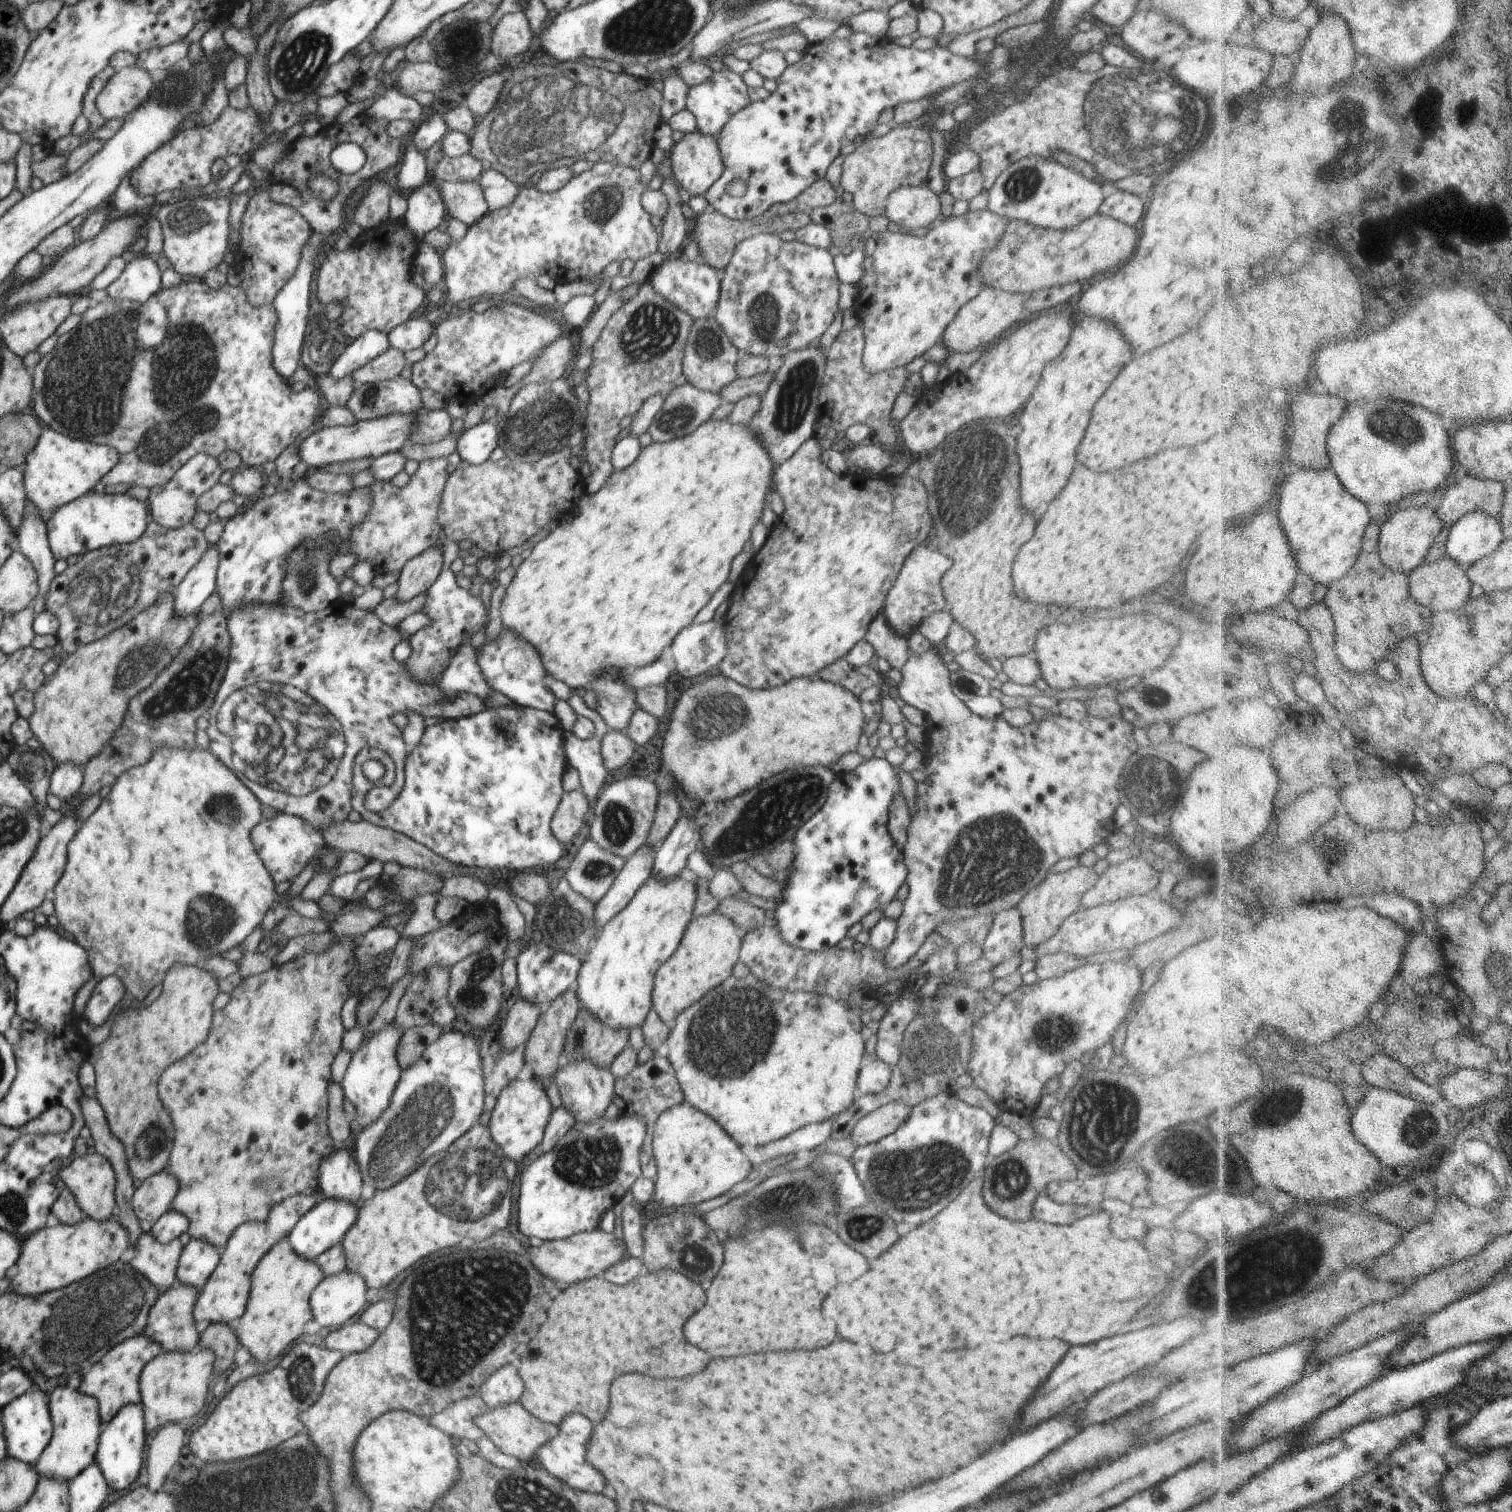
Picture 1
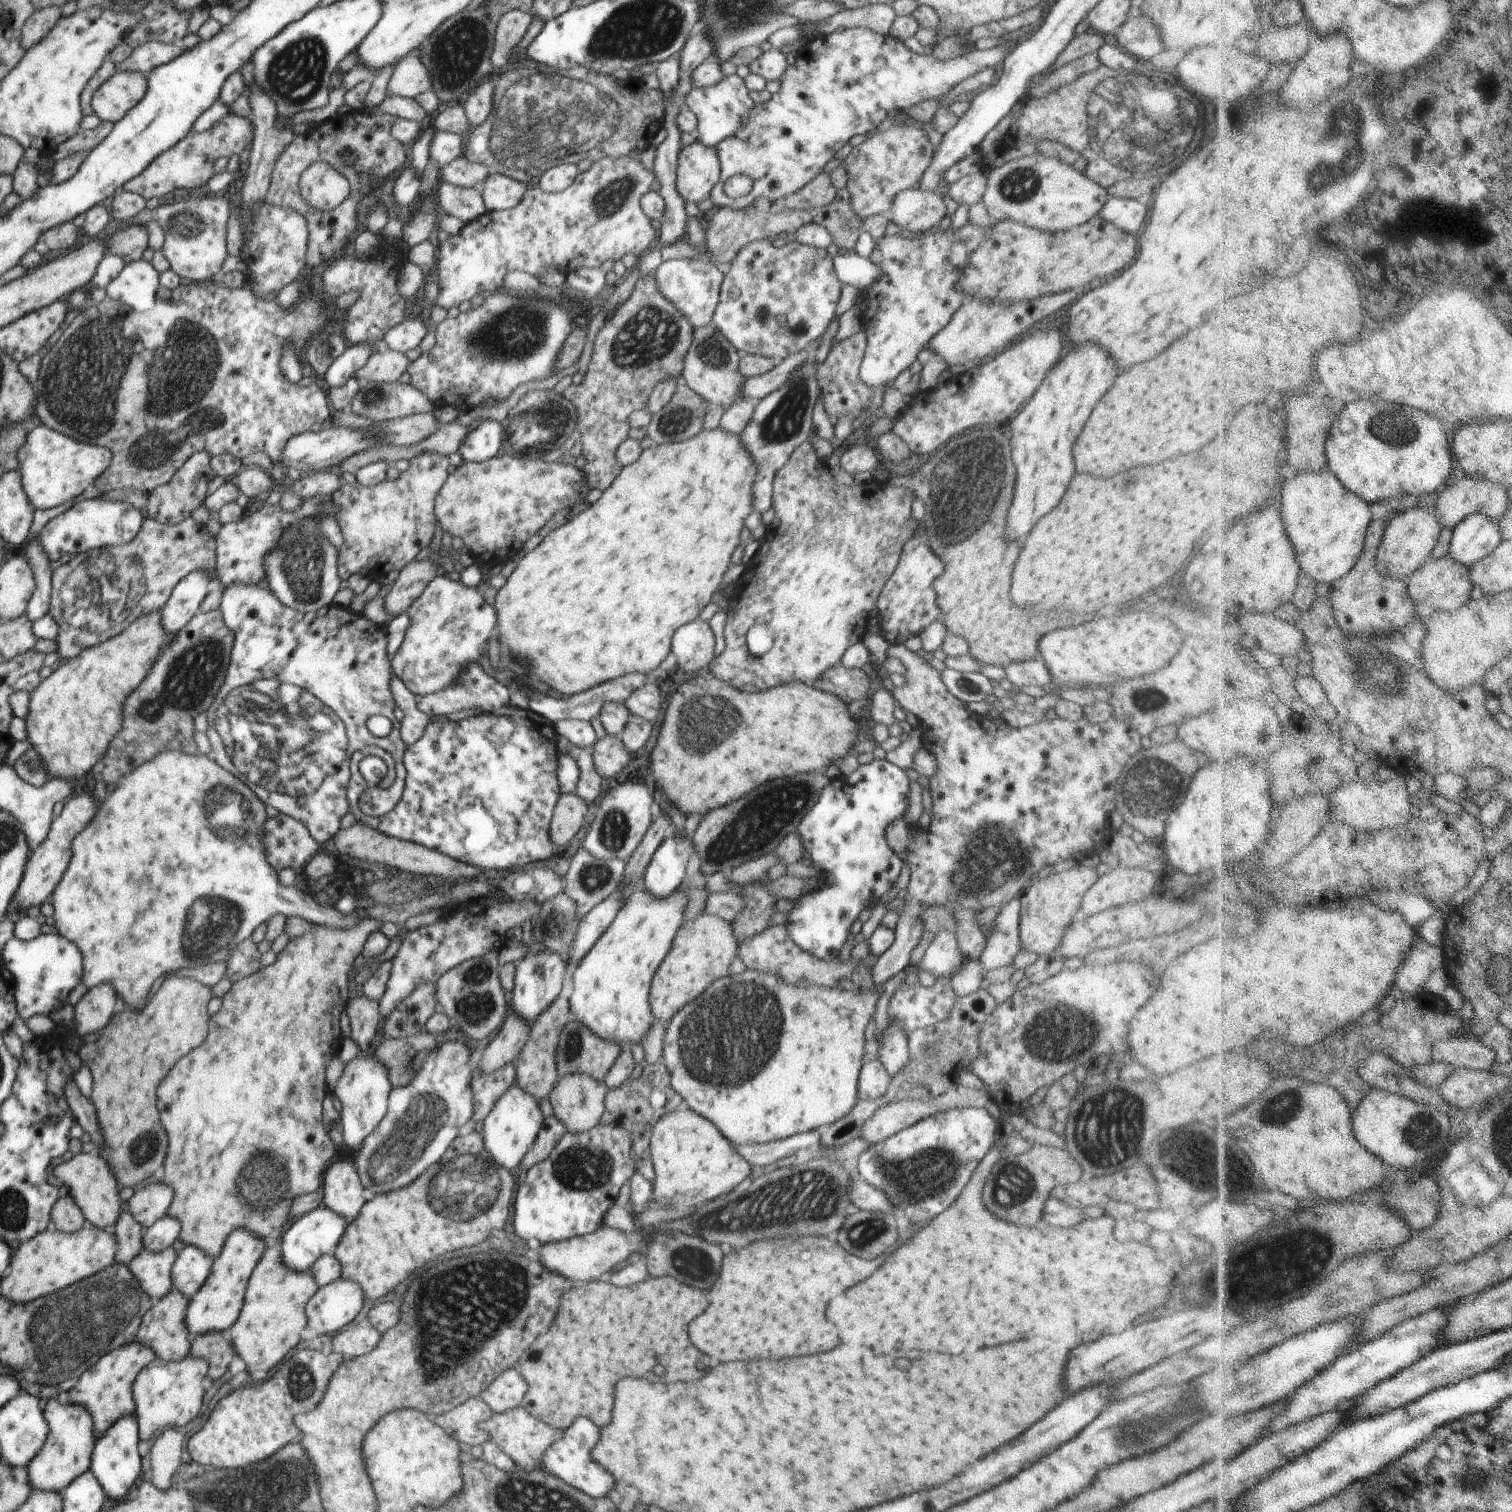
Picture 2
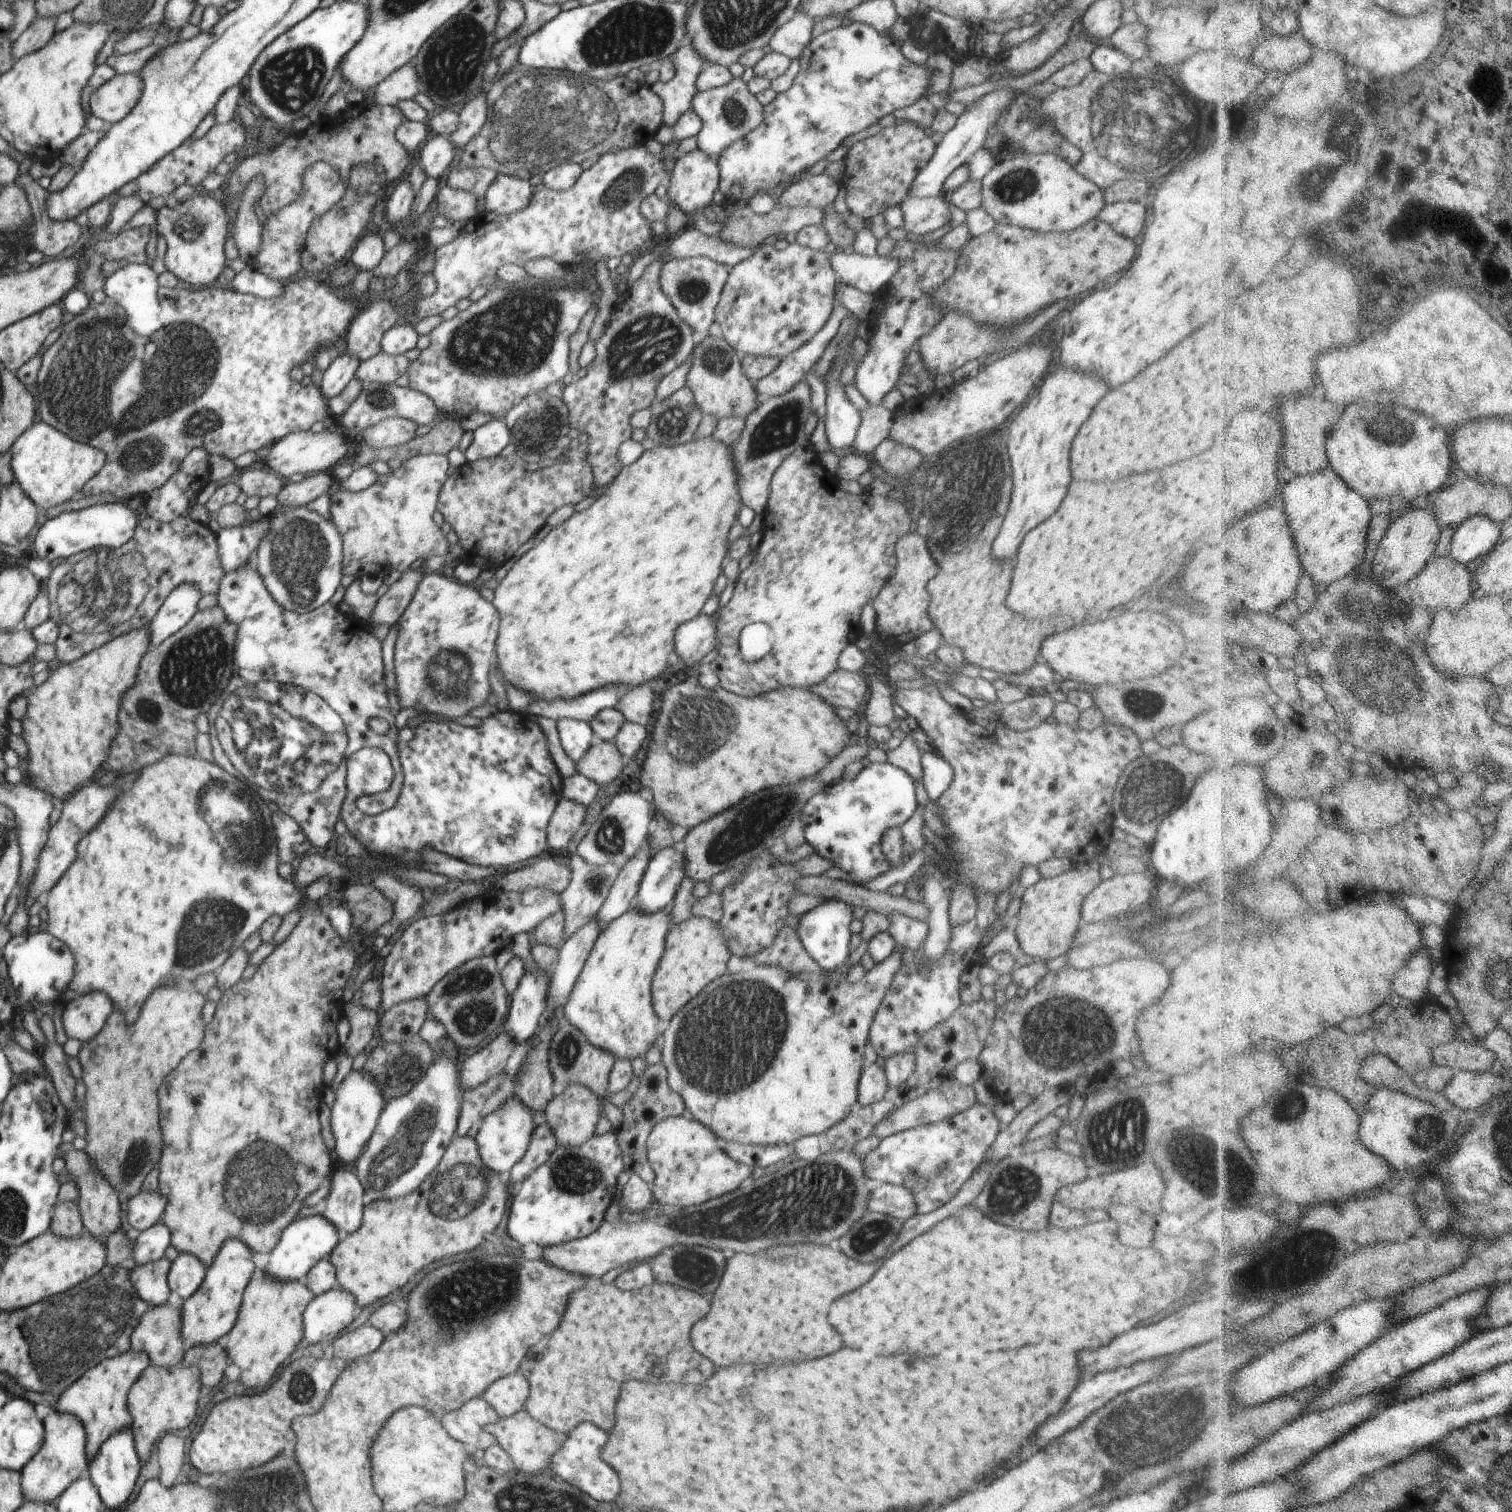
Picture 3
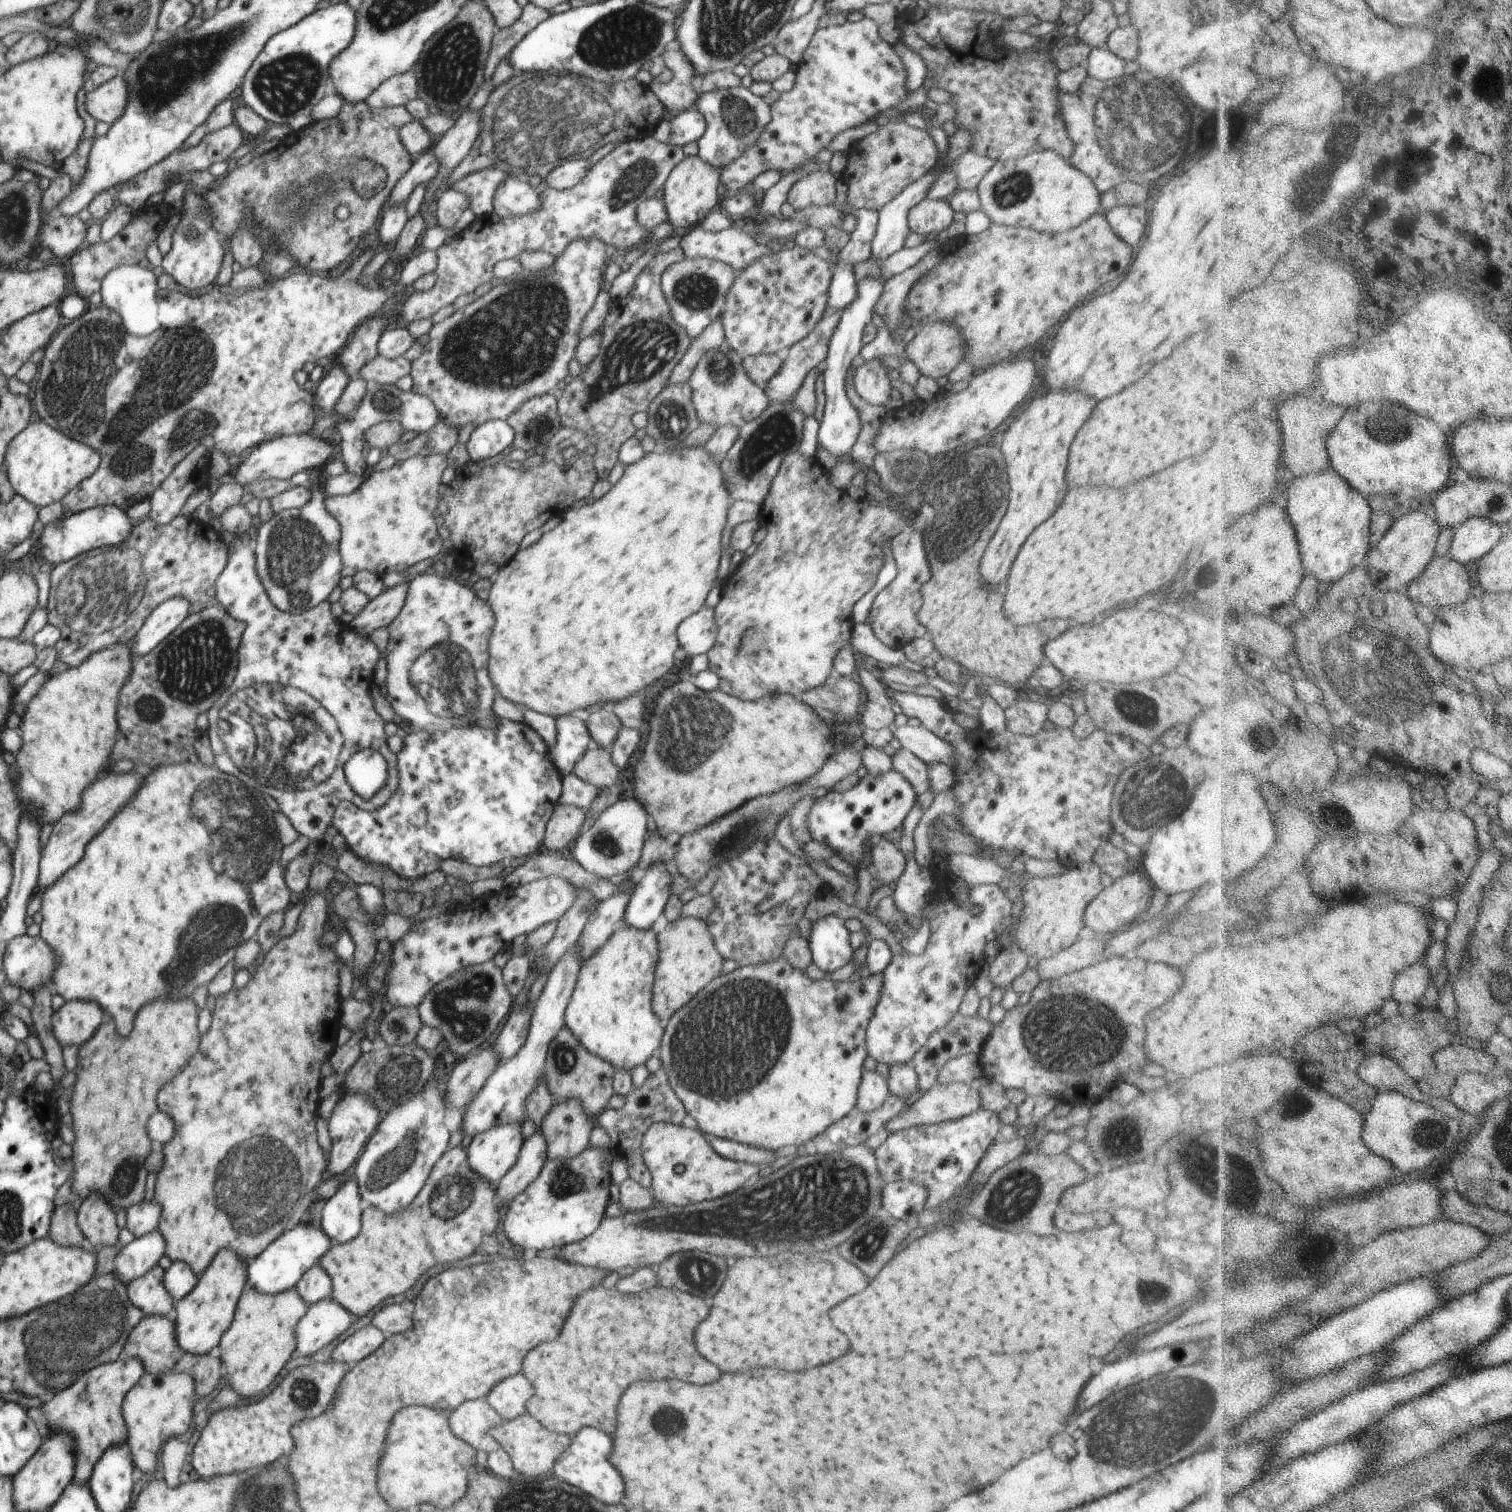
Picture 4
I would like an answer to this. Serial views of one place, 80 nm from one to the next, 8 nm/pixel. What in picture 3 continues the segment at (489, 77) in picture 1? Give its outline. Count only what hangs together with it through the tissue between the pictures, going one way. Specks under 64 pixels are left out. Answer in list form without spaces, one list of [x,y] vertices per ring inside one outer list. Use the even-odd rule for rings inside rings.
[[[482,91],[472,97],[459,110],[458,128],[450,135],[455,149],[466,146],[476,136],[488,118],[487,92]]]

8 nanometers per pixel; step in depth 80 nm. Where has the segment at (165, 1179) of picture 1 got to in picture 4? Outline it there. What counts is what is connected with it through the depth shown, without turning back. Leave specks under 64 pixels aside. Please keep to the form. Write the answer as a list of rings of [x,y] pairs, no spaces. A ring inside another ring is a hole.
[[[144,1198],[142,1201],[127,1208],[126,1228],[136,1239],[158,1229],[161,1206],[156,1201]]]

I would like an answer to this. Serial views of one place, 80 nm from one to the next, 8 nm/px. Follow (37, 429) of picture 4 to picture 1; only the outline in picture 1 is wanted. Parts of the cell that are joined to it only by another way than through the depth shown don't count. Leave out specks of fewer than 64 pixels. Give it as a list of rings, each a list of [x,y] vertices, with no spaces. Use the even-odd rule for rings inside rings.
[[[44,428],[36,446],[26,455],[24,464],[23,479],[29,502],[41,510],[42,517],[46,517],[65,504],[97,489],[103,476],[118,464],[119,453],[119,450],[114,450],[114,446],[73,439],[54,429]]]

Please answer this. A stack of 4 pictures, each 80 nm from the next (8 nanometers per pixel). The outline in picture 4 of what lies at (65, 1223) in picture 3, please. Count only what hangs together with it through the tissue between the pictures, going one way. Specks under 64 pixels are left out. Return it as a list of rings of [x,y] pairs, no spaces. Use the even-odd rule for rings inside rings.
[[[66,1203],[55,1209],[51,1218],[49,1236],[56,1244],[90,1249],[91,1242],[85,1238],[77,1223],[77,1211],[72,1203]]]

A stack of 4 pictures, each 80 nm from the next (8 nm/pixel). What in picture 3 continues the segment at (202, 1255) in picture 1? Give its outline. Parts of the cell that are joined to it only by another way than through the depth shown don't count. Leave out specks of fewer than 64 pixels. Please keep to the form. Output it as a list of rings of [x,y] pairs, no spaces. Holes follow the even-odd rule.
[[[180,1253],[171,1262],[167,1281],[172,1292],[176,1292],[182,1300],[190,1298],[200,1288],[204,1280],[207,1266],[192,1253]]]

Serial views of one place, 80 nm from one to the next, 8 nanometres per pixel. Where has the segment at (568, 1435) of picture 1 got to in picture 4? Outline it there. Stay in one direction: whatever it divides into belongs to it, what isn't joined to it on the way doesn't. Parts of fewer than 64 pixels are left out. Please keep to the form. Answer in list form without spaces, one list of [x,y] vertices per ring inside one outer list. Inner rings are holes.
[[[586,1426],[574,1436],[574,1444],[568,1446],[556,1459],[554,1474],[576,1488],[582,1488],[586,1494],[590,1494],[594,1498],[598,1494],[598,1498],[602,1498],[604,1502],[614,1504],[620,1500],[620,1496],[624,1492],[624,1484],[622,1484],[622,1475],[610,1464],[610,1450],[612,1450],[612,1440],[602,1430]]]

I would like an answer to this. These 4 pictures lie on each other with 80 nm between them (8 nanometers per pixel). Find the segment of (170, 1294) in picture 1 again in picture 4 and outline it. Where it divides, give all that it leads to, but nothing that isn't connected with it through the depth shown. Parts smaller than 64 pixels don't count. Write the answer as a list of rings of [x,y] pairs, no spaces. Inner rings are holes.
[[[146,1315],[139,1320],[139,1323],[128,1335],[128,1340],[123,1348],[123,1356],[139,1358],[143,1362],[146,1373],[163,1373],[174,1370],[176,1364],[174,1352],[178,1348],[172,1316]]]

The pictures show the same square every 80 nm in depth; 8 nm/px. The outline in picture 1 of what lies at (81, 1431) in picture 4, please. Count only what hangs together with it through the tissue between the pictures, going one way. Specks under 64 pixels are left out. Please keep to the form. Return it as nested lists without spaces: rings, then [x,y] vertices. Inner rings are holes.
[[[144,1334],[131,1336],[124,1342],[111,1348],[100,1362],[97,1362],[81,1379],[78,1390],[90,1395],[99,1404],[99,1413],[102,1424],[112,1420],[112,1417],[127,1406],[128,1403],[140,1403],[140,1375],[142,1369],[163,1350],[162,1345]]]

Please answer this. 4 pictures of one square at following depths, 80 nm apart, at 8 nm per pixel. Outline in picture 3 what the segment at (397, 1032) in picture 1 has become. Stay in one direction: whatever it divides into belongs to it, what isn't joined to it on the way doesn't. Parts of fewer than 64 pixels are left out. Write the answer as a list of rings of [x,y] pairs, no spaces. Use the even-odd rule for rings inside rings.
[[[362,1069],[351,1071],[334,1086],[336,1102],[331,1108],[331,1130],[335,1136],[335,1154],[344,1164],[352,1164],[362,1154],[368,1139],[375,1131],[380,1115],[385,1107],[385,1096],[377,1080]]]

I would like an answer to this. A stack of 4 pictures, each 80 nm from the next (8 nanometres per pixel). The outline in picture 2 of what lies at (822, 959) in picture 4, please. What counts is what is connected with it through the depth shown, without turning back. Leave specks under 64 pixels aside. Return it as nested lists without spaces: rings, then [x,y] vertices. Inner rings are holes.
[[[873,759],[868,764],[863,764],[858,767],[857,770],[854,770],[849,776],[840,774],[836,778],[832,778],[831,782],[828,783],[824,790],[820,793],[820,798],[816,801],[816,804],[809,809],[808,814],[804,814],[800,826],[797,828],[796,832],[799,834],[801,845],[803,846],[804,857],[807,857],[811,862],[811,866],[816,864],[820,866],[823,872],[822,884],[816,890],[802,894],[799,899],[796,899],[796,905],[792,910],[786,913],[786,930],[790,935],[790,938],[802,949],[818,958],[834,961],[838,960],[838,955],[842,946],[848,938],[848,934],[851,934],[851,926],[854,924],[854,921],[858,918],[858,915],[862,910],[869,908],[870,904],[875,898],[884,899],[890,893],[892,884],[898,880],[900,872],[902,872],[902,866],[904,866],[903,858],[898,856],[892,849],[891,846],[887,843],[885,837],[885,830],[888,824],[892,822],[895,818],[902,817],[904,818],[904,813],[907,806],[907,798],[909,796],[910,790],[910,776],[906,775],[904,769],[901,769],[899,766],[892,764],[888,759]]]

